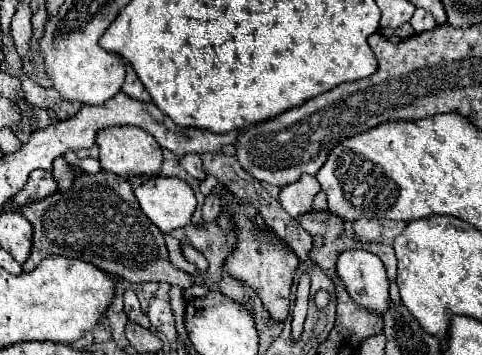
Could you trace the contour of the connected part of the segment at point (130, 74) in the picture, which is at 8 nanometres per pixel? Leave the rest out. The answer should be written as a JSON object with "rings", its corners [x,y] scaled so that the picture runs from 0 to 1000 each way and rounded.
{"rings":[[[261,175],[261,225],[257,225],[253,259],[266,265],[270,276],[282,276],[282,282],[295,282],[295,287],[311,287],[311,265],[303,259],[303,248],[295,242],[286,208],[278,203],[278,192],[266,175]]]}

